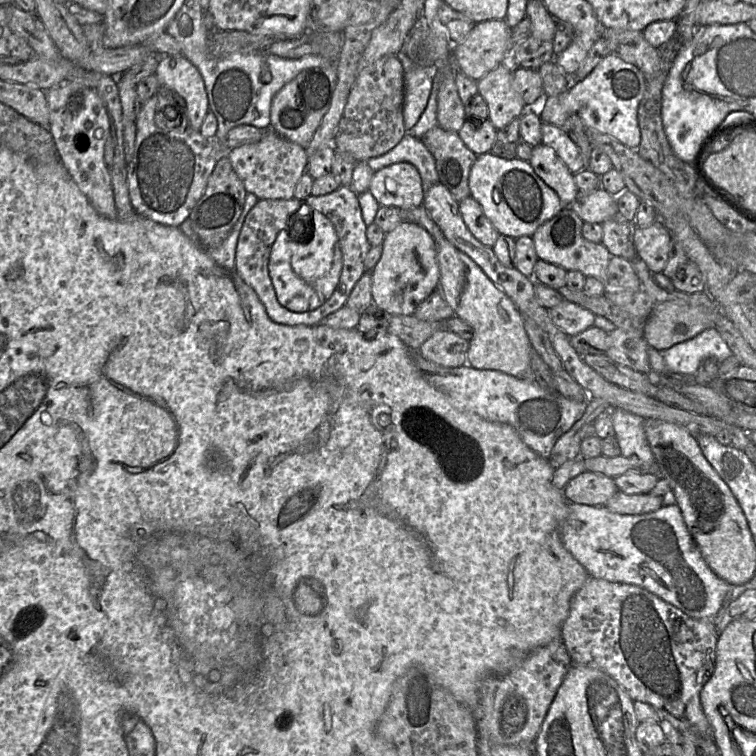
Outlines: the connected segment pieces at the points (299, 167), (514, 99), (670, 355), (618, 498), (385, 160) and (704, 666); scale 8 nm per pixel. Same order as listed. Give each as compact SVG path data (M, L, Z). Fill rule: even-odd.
M272 129L266 130L258 142L234 147L226 155L246 191L256 195L259 200L294 198L295 187L308 167L306 148L281 137Z
M500 63L477 81L478 94L488 106L488 120L497 131L526 111L526 105L511 85L513 71Z
M714 328L662 351L663 360L670 372L693 377L704 359L714 358L720 364L732 352Z
M618 491L606 503L611 512L623 515L640 515L654 512L663 506L662 496L652 494L625 494Z
M406 133L400 142L385 154L372 157L365 162L375 172L399 162L413 164L420 174L424 194L430 187L439 182L434 157L421 139L409 133Z
M591 576L572 598L569 614L562 626L562 639L569 653L572 665L597 668L610 675L624 688L634 702L641 701L651 705L659 713L664 726L668 728L667 730L675 730L677 732L694 732L700 736L711 738L711 726L703 711L700 694L714 670L718 635L719 632L716 629L716 625L710 619L691 618L678 608L641 587L632 584L610 582Z

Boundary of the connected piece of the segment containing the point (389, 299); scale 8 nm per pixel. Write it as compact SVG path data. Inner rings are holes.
M403 221L385 234L383 252L372 269L372 299L378 309L394 316L412 316L417 306L439 286L435 239L420 225Z

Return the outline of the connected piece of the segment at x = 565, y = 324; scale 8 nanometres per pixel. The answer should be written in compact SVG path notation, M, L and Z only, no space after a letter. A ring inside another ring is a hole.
M566 299L547 311L553 324L569 337L587 330L594 324L595 315L591 311Z

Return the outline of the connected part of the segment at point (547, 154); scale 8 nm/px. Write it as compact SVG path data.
M542 143L534 146L528 163L535 173L556 192L564 207L569 207L578 194L578 188L573 173L554 150Z

